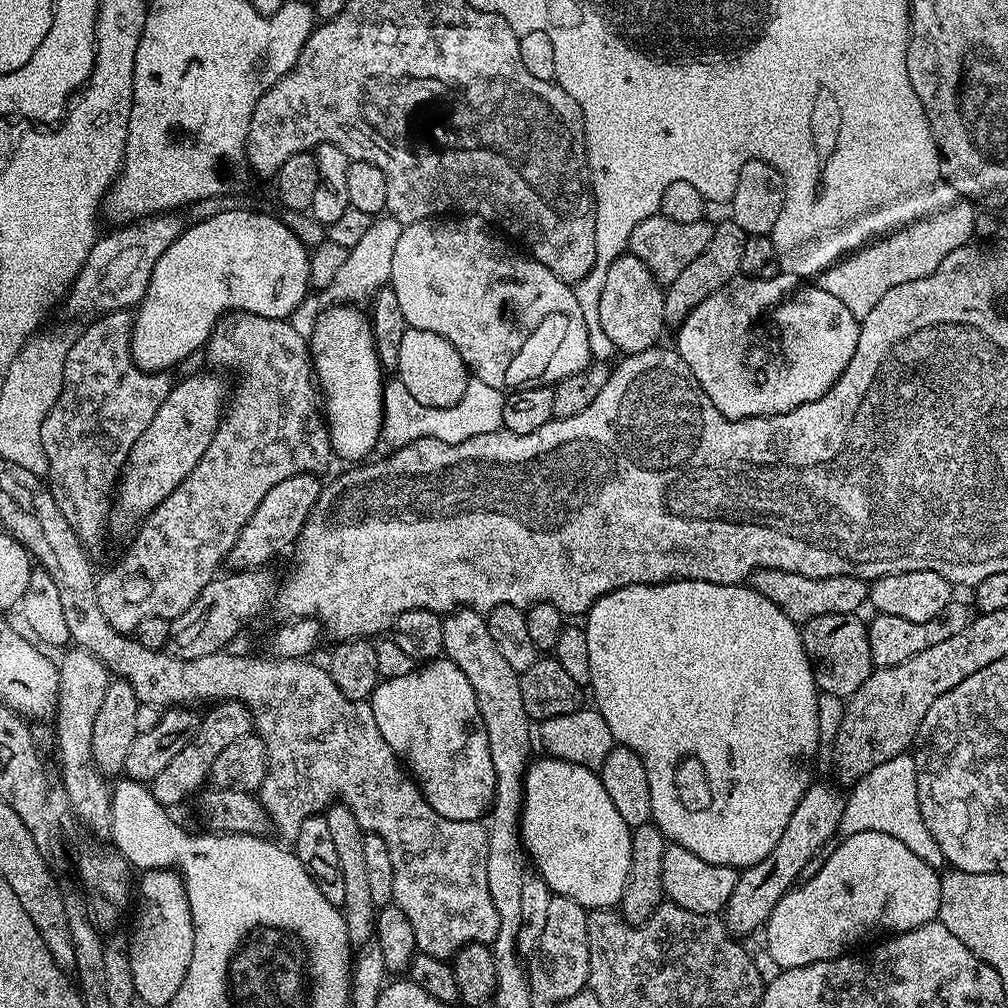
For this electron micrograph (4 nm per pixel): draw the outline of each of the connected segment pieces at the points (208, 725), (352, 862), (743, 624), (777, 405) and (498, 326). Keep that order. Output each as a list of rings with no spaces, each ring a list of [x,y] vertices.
[[[226,700],[209,707],[208,710],[208,713],[203,713],[200,727],[192,735],[191,742],[182,746],[182,750],[174,754],[170,766],[166,766],[166,770],[162,770],[162,774],[158,774],[158,778],[151,781],[152,793],[159,804],[173,806],[172,804],[182,803],[191,792],[199,793],[211,777],[212,767],[218,759],[218,754],[222,754],[222,750],[226,750],[230,742],[238,742],[238,738],[249,735],[253,731],[252,713],[242,702]]]
[[[334,802],[325,809],[326,826],[337,850],[337,859],[341,863],[342,879],[345,883],[345,897],[341,909],[346,922],[347,937],[353,947],[362,948],[371,943],[375,937],[376,903],[371,897],[371,887],[367,876],[367,865],[364,864],[363,841],[365,832],[358,826],[358,820],[346,805]]]
[[[667,580],[665,584],[631,584],[625,588],[616,588],[610,594],[606,594],[594,602],[594,606],[589,608],[586,613],[582,627],[586,634],[586,646],[590,653],[590,689],[592,688],[592,696],[596,699],[594,707],[602,714],[602,718],[606,718],[606,726],[610,726],[613,741],[617,745],[633,748],[642,758],[642,766],[646,766],[646,782],[650,782],[651,823],[659,827],[671,843],[690,850],[690,854],[698,854],[698,858],[706,858],[706,862],[730,866],[737,870],[743,870],[762,862],[762,858],[766,858],[766,854],[770,854],[770,850],[774,850],[778,838],[782,838],[782,830],[786,830],[786,822],[790,822],[790,814],[794,814],[794,806],[798,806],[798,802],[802,802],[806,790],[814,783],[812,759],[815,758],[816,751],[821,751],[822,748],[818,734],[818,689],[814,682],[812,667],[806,658],[804,638],[796,621],[786,618],[786,614],[782,614],[782,610],[778,610],[778,606],[774,606],[774,602],[770,602],[770,598],[762,598],[762,594],[758,594],[751,586],[715,584],[701,580]]]
[[[781,274],[774,278],[762,278],[761,280],[751,278],[731,280],[726,286],[722,286],[722,290],[710,294],[710,298],[706,298],[706,302],[694,306],[694,310],[690,310],[690,314],[680,323],[675,332],[676,353],[682,358],[682,362],[686,362],[686,366],[690,366],[690,374],[694,374],[694,378],[698,382],[698,386],[702,386],[706,398],[710,398],[710,402],[714,402],[714,406],[718,406],[718,410],[728,420],[745,420],[755,416],[786,414],[806,402],[814,402],[818,398],[822,398],[822,394],[829,392],[834,386],[834,382],[838,382],[842,370],[846,370],[846,366],[850,366],[850,358],[854,358],[854,346],[858,346],[860,321],[854,318],[854,314],[850,314],[850,310],[846,310],[846,306],[842,306],[842,302],[838,302],[838,298],[834,298],[834,294],[826,294],[826,290],[822,290],[814,283],[805,282],[798,276]]]
[[[460,214],[455,218],[438,215],[430,220],[419,220],[413,224],[403,225],[401,238],[394,249],[390,286],[394,294],[398,294],[398,302],[402,306],[402,314],[406,314],[408,327],[417,328],[423,332],[433,332],[446,338],[446,342],[450,342],[450,346],[454,346],[454,350],[462,354],[464,365],[468,367],[469,373],[475,379],[486,382],[486,386],[494,386],[501,390],[555,386],[562,378],[570,378],[570,374],[578,374],[592,360],[590,338],[586,334],[586,322],[582,322],[582,309],[578,306],[578,298],[573,285],[567,280],[560,280],[546,266],[542,266],[542,262],[533,260],[531,255],[519,256],[518,253],[512,252],[511,246],[507,244],[509,241],[495,231],[488,232],[488,228],[489,225],[479,216],[467,214]]]

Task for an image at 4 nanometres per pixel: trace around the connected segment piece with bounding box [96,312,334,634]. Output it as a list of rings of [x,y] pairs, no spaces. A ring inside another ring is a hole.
[[[249,312],[227,313],[215,321],[213,328],[216,329],[213,330],[212,337],[209,335],[206,340],[206,353],[208,352],[209,362],[216,368],[225,368],[228,372],[240,372],[240,381],[236,384],[236,393],[233,396],[231,393],[226,404],[226,430],[214,434],[214,438],[210,442],[210,446],[206,446],[206,454],[202,454],[198,466],[194,466],[194,470],[190,470],[187,478],[153,512],[149,512],[144,517],[138,531],[131,537],[131,540],[133,539],[132,545],[125,550],[124,557],[120,560],[120,566],[110,569],[105,576],[103,573],[97,579],[98,606],[102,610],[102,614],[106,614],[110,626],[114,626],[116,632],[135,633],[138,622],[142,622],[142,618],[166,618],[173,621],[177,616],[184,613],[192,605],[194,598],[198,598],[198,594],[202,589],[211,580],[216,579],[221,571],[220,563],[222,565],[225,563],[228,551],[234,546],[234,542],[240,531],[246,526],[246,522],[251,520],[254,510],[258,510],[262,498],[266,498],[266,494],[274,486],[278,486],[278,482],[286,482],[286,478],[294,478],[294,474],[306,474],[307,472],[320,474],[320,471],[328,463],[333,463],[334,460],[332,443],[328,437],[328,425],[322,415],[321,405],[318,403],[318,388],[314,383],[314,369],[312,367],[309,341],[298,334],[298,331],[294,330],[294,326],[288,320],[271,320]]]

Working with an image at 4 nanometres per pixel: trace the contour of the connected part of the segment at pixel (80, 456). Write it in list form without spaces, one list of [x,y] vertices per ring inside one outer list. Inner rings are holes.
[[[128,310],[106,312],[95,317],[89,323],[92,325],[76,341],[68,344],[61,393],[42,422],[41,438],[48,463],[48,489],[52,491],[54,502],[58,502],[58,510],[62,510],[66,522],[70,522],[70,530],[78,534],[81,544],[85,546],[93,546],[106,536],[108,514],[112,510],[114,493],[130,450],[134,442],[142,438],[142,430],[150,426],[154,414],[158,414],[158,408],[173,385],[165,373],[144,372],[132,360],[133,319],[133,313]]]

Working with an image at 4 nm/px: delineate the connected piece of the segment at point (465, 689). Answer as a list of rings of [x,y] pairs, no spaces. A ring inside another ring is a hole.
[[[437,658],[413,667],[410,674],[402,674],[402,678],[381,679],[370,697],[370,703],[374,710],[374,722],[378,722],[378,730],[382,730],[382,738],[394,750],[396,755],[406,765],[407,771],[414,777],[420,793],[426,798],[426,802],[442,818],[454,818],[455,820],[480,820],[489,815],[492,799],[494,798],[494,762],[490,760],[490,742],[486,736],[486,726],[482,722],[482,714],[478,710],[478,698],[474,698],[474,686],[470,686],[470,678],[454,666],[454,662],[447,658]]]

